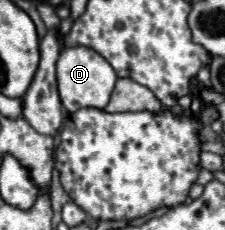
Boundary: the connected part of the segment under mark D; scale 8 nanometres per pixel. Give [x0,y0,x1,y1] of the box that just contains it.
[56,46,118,114]

